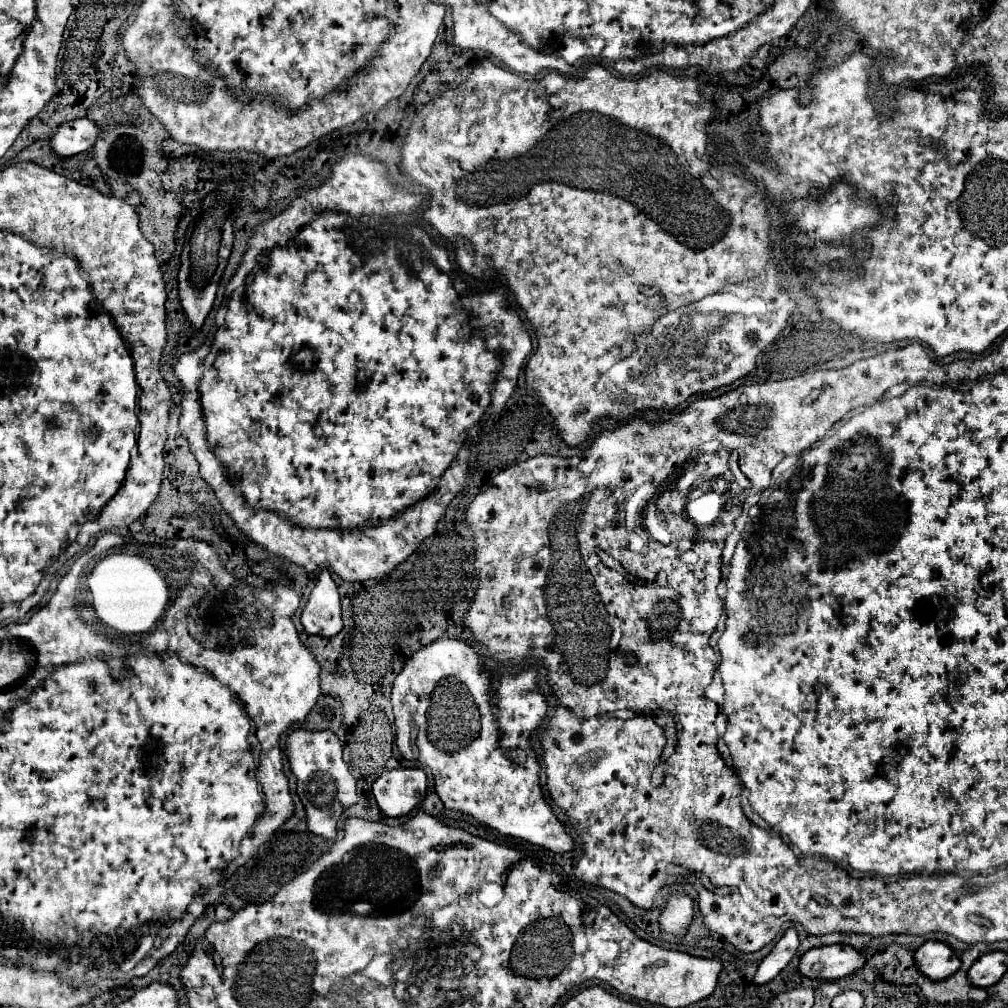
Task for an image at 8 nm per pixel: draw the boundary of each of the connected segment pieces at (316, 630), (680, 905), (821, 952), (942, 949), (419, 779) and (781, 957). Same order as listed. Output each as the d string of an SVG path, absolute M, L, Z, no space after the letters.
M326 569L320 573L318 583L300 615L300 621L308 633L322 637L334 637L342 629L340 595Z
M686 893L670 895L666 907L660 915L660 927L666 933L682 935L694 917L694 903Z
M828 945L806 951L800 957L798 973L808 979L836 981L840 977L852 975L864 965L864 957L850 945Z
M926 941L914 953L914 961L916 969L930 981L944 981L960 967L960 959L954 955L954 951L946 943L938 941Z
M392 769L374 781L372 793L386 817L404 817L424 801L426 775L422 769Z
M788 929L780 941L776 943L776 947L762 959L762 963L758 965L758 971L754 975L754 985L764 985L768 981L772 981L794 957L798 949L798 933L796 929Z

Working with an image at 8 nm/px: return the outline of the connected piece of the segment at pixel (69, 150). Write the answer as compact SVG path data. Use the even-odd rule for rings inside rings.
M74 119L58 125L50 137L50 149L58 157L72 157L84 153L94 145L98 129L90 119Z

